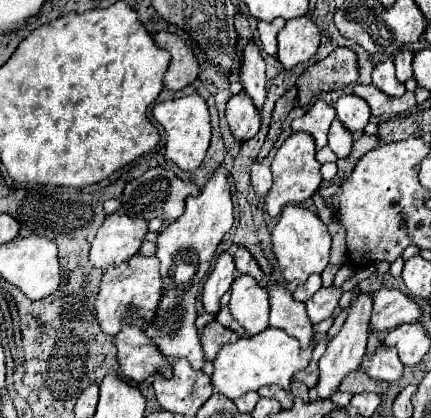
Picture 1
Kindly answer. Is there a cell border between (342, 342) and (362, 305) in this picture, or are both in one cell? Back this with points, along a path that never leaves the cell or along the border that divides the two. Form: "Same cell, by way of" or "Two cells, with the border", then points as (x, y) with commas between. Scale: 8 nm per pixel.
Same cell, by way of (354, 326)

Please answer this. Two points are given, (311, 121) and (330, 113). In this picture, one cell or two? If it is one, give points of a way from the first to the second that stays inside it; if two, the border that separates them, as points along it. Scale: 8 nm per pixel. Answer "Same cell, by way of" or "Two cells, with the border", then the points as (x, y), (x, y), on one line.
Same cell, by way of (320, 123)

